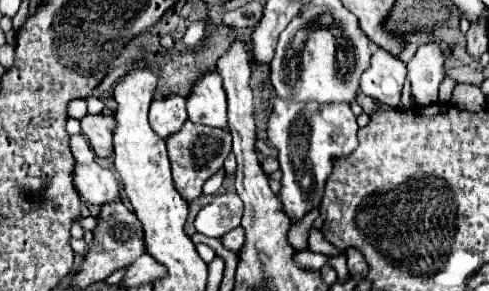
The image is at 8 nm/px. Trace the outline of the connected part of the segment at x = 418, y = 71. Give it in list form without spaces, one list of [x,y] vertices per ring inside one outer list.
[[[436,42],[422,44],[408,62],[408,80],[412,82],[412,96],[420,106],[438,102],[438,88],[446,78],[444,52]]]

